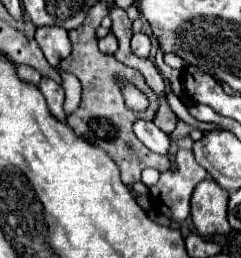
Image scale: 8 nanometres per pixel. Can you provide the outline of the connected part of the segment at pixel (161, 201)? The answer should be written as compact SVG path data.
M181 149L177 153L177 171L167 171L149 189L153 207L171 221L189 217L191 193L207 177L207 171L195 161L193 151Z

